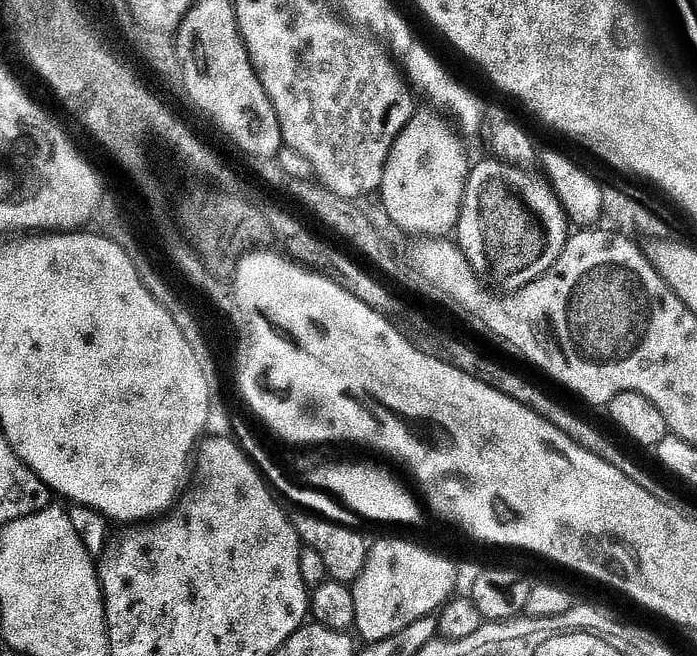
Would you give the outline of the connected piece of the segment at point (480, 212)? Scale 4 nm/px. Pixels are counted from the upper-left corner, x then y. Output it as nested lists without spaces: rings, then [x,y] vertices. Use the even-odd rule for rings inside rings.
[[[496,158],[489,159],[469,171],[464,205],[460,211],[460,222],[456,226],[455,235],[476,275],[482,278],[485,285],[492,286],[490,284],[500,284],[503,280],[514,279],[515,276],[531,277],[543,268],[552,268],[554,262],[558,262],[568,241],[570,221],[564,215],[564,207],[556,201],[556,194],[551,187],[542,182],[541,185],[527,171],[512,167]]]

